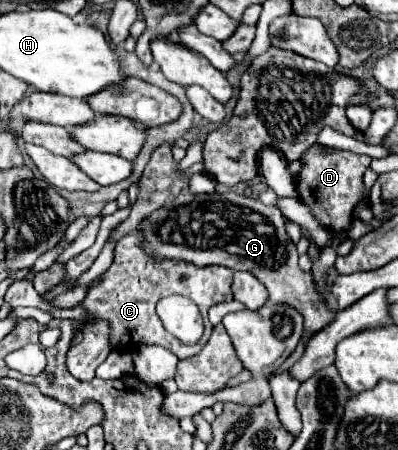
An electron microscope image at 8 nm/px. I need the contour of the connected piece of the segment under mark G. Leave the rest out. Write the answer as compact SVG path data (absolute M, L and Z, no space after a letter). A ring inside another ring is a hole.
M183 192L149 214L139 230L145 238L145 252L157 260L185 260L195 266L225 266L251 272L267 288L269 302L293 306L303 314L305 344L313 334L335 320L335 310L317 290L311 272L303 272L297 266L297 248L285 232L285 220L277 206L265 206L255 198L239 196L235 192Z

